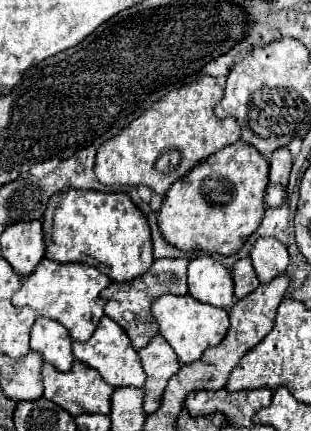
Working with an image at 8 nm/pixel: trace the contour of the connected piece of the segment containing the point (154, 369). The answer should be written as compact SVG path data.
M155 334L149 340L149 344L139 350L139 360L147 374L147 380L143 386L143 394L145 394L143 412L151 414L151 412L155 412L155 408L161 406L163 390L165 390L169 378L173 374L177 374L181 364L177 360L175 352L171 350L171 346L167 344L167 340L163 340L163 336L159 336L159 334Z

